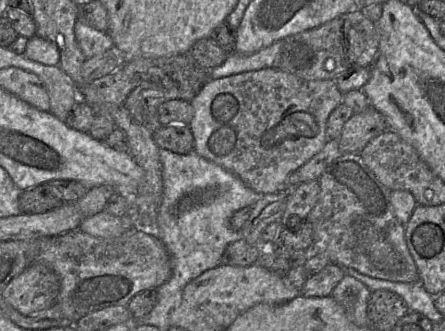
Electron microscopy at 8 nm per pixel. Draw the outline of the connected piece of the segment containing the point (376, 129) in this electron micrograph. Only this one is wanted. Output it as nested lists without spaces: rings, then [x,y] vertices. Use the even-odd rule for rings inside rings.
[[[370,106],[366,111],[354,114],[343,126],[337,139],[342,153],[358,153],[376,136],[386,131],[384,116]]]

